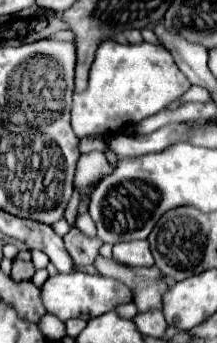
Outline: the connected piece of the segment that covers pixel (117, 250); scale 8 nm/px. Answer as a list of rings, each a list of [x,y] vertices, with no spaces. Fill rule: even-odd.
[[[147,240],[115,244],[113,258],[117,262],[127,262],[127,266],[151,266],[153,264],[153,256],[151,256]]]

